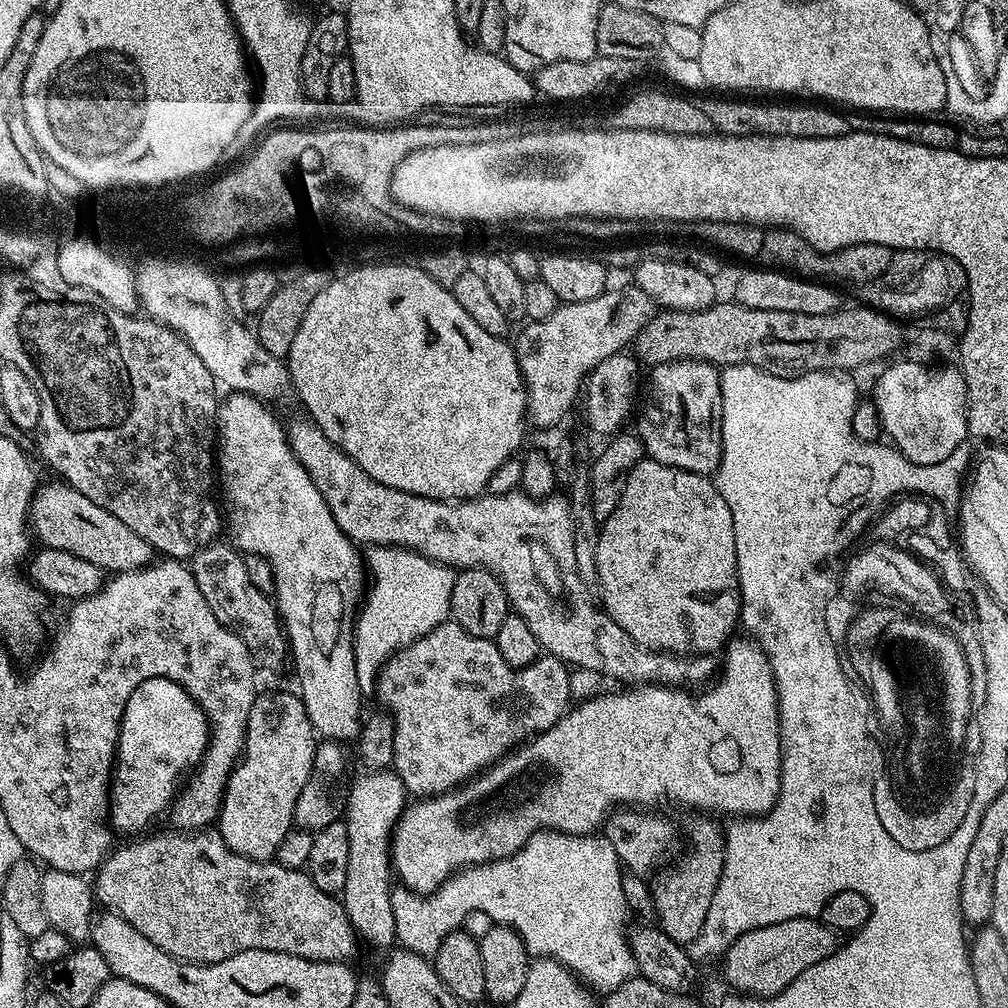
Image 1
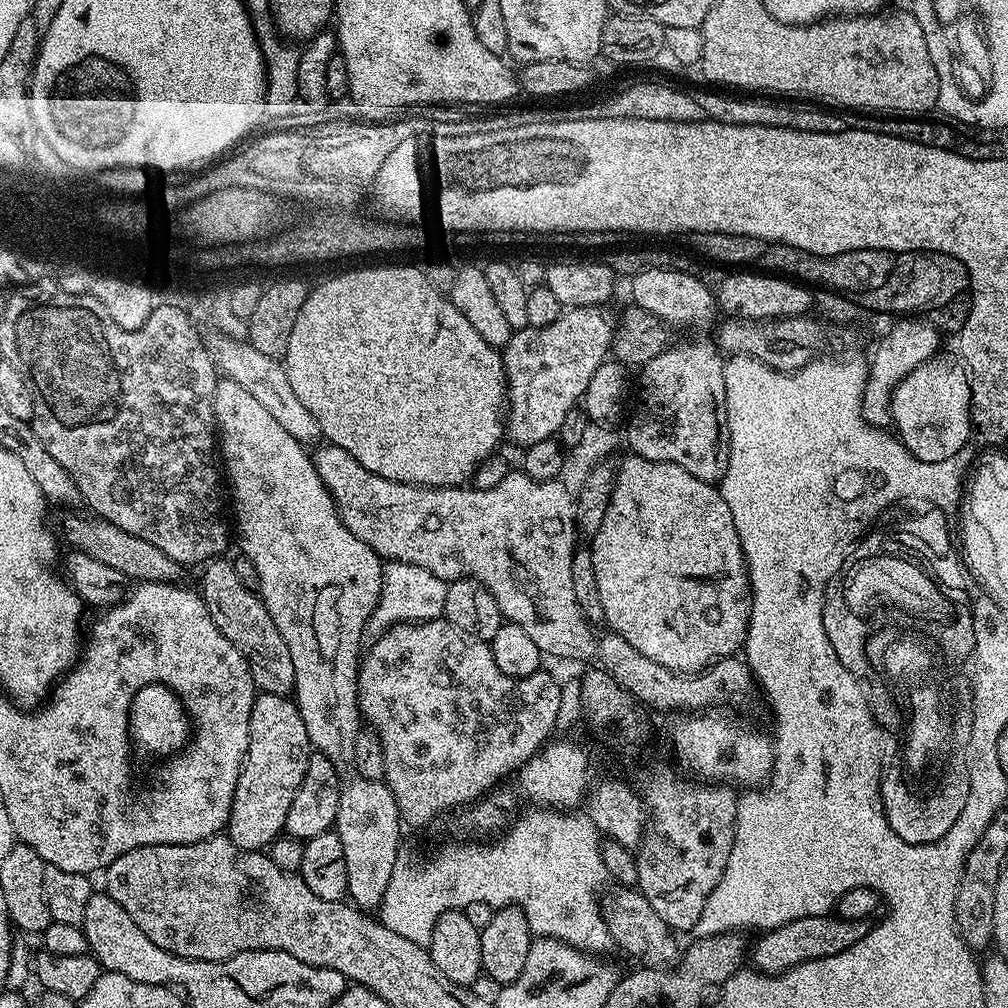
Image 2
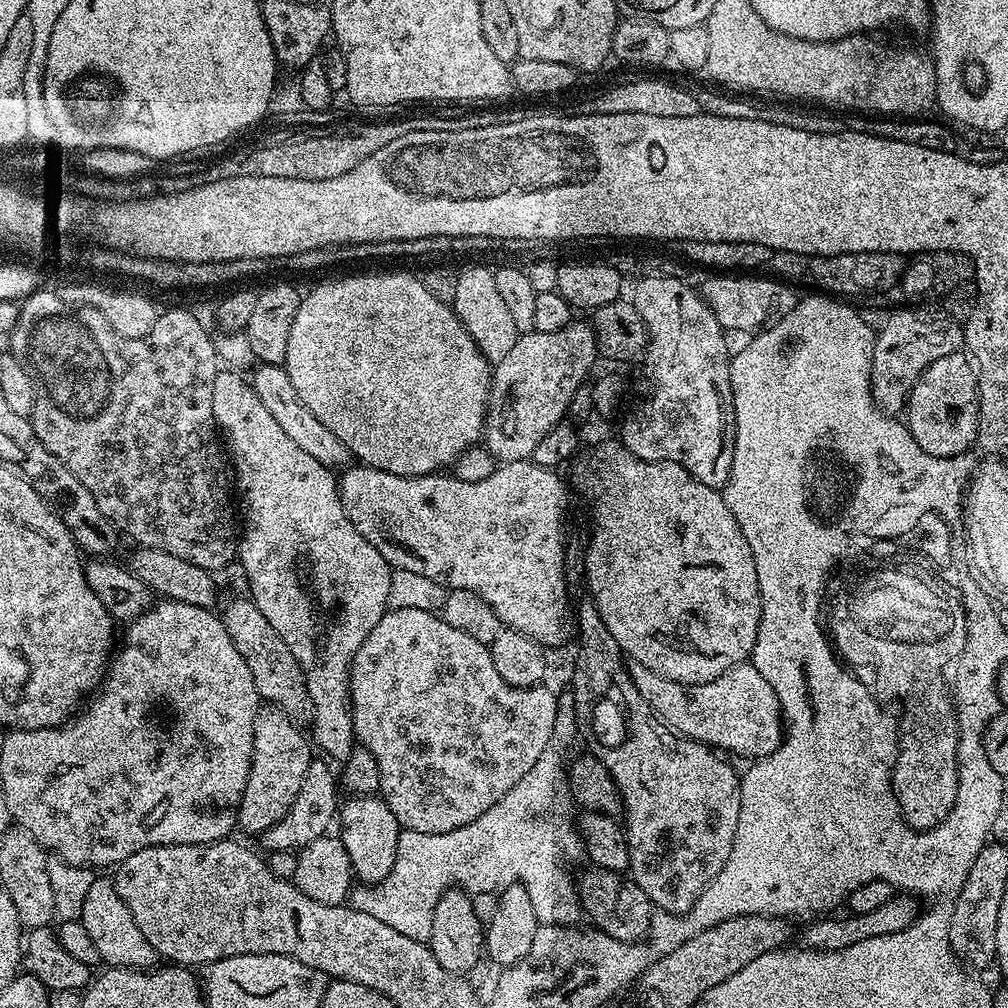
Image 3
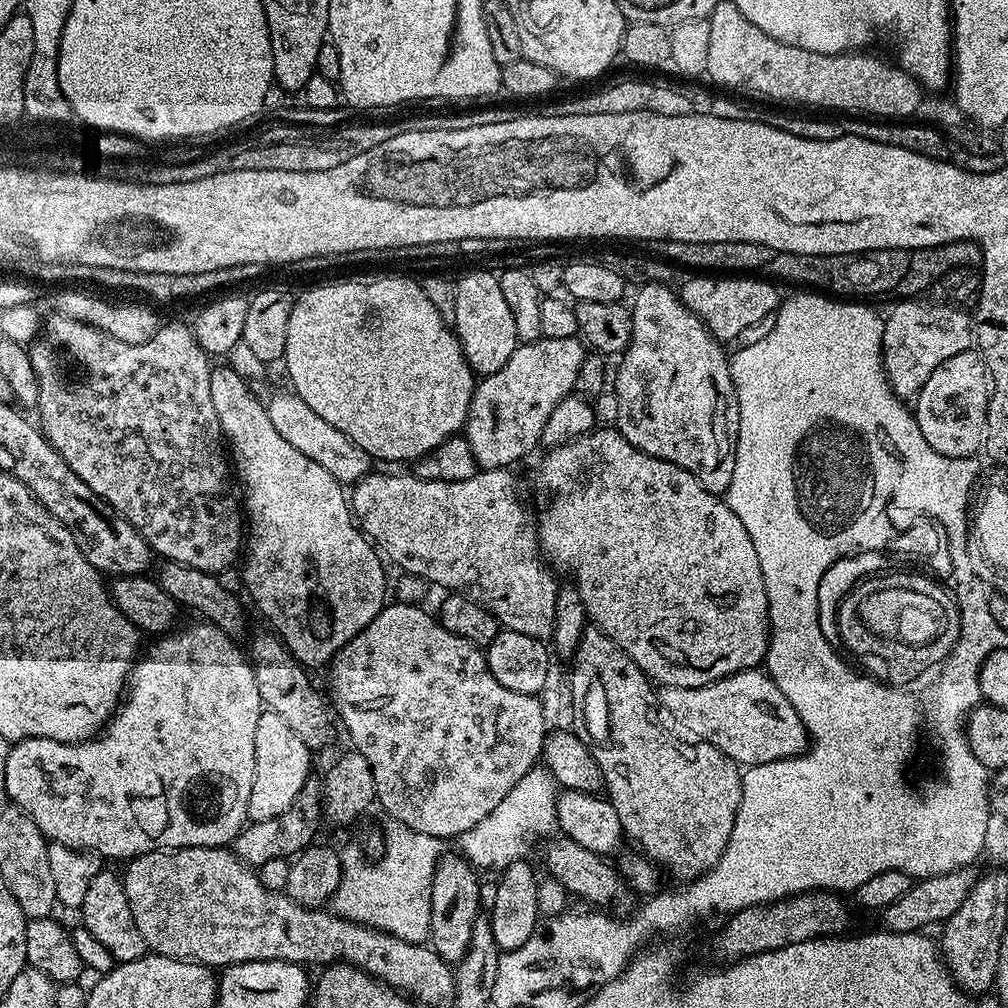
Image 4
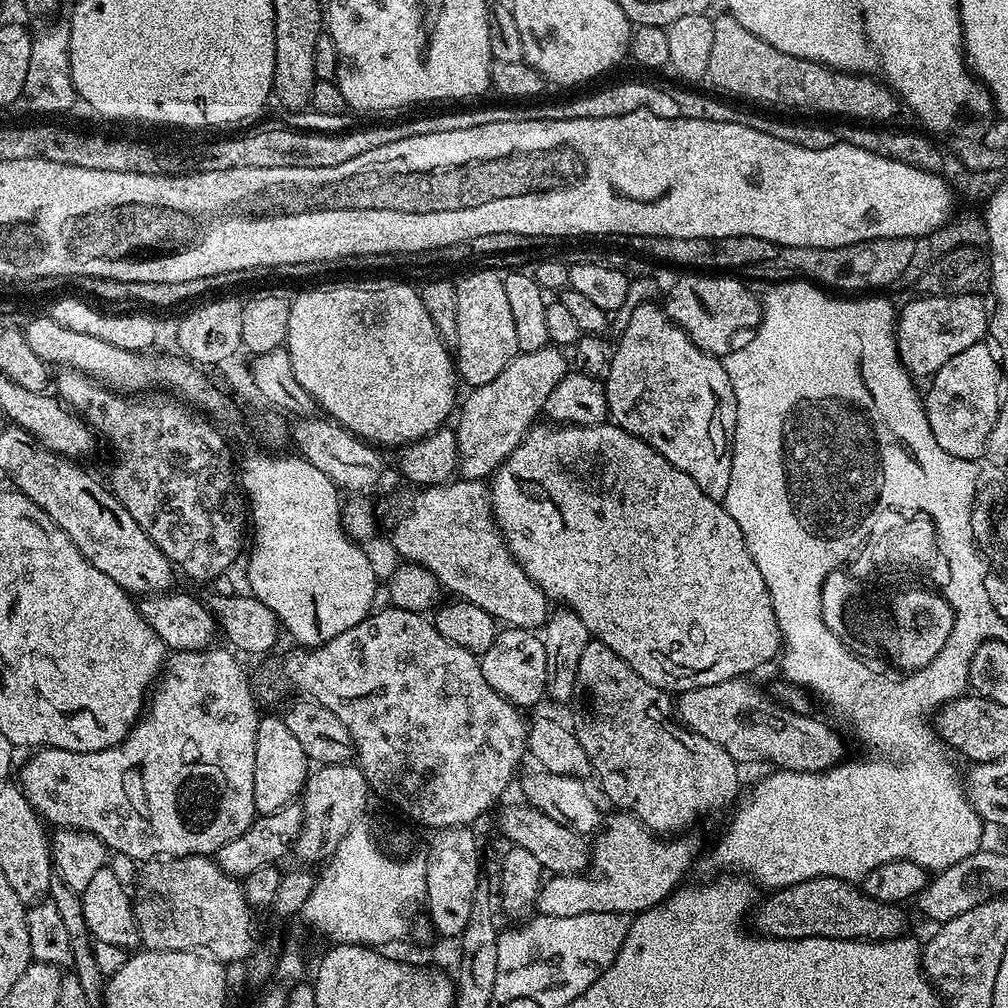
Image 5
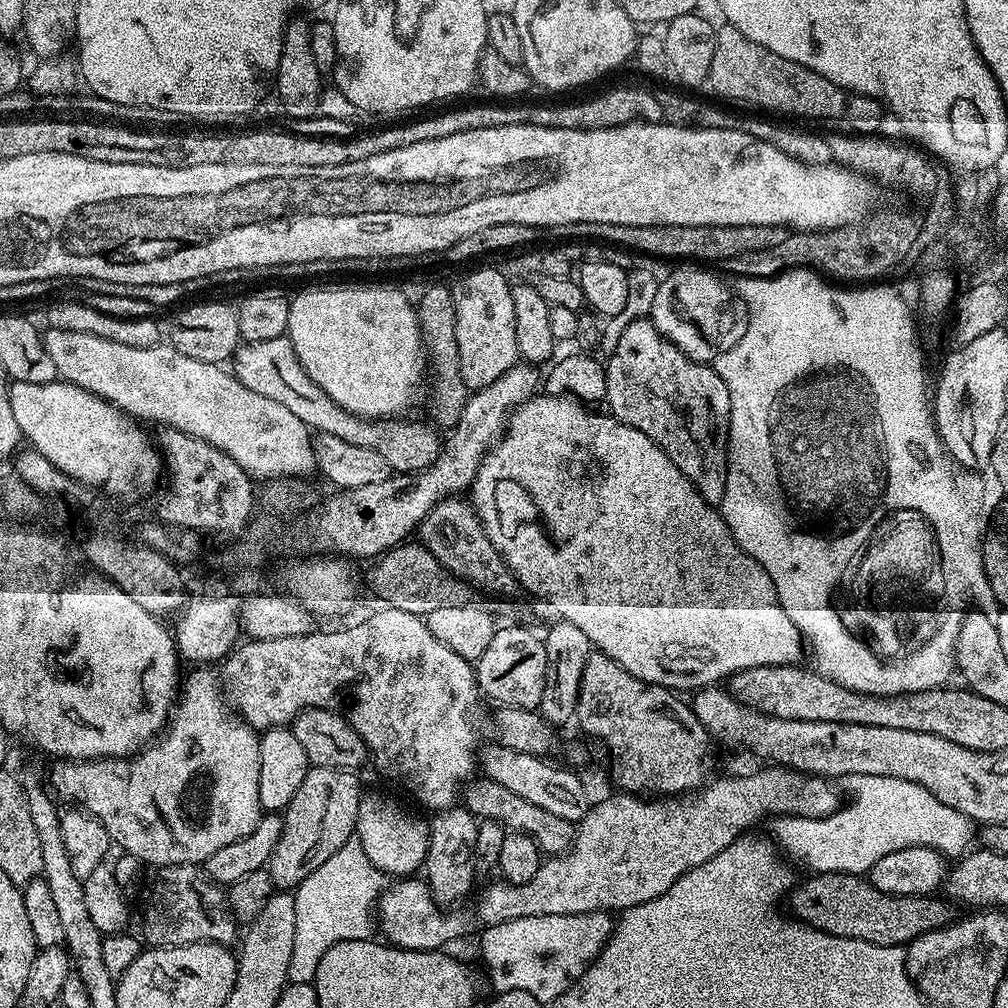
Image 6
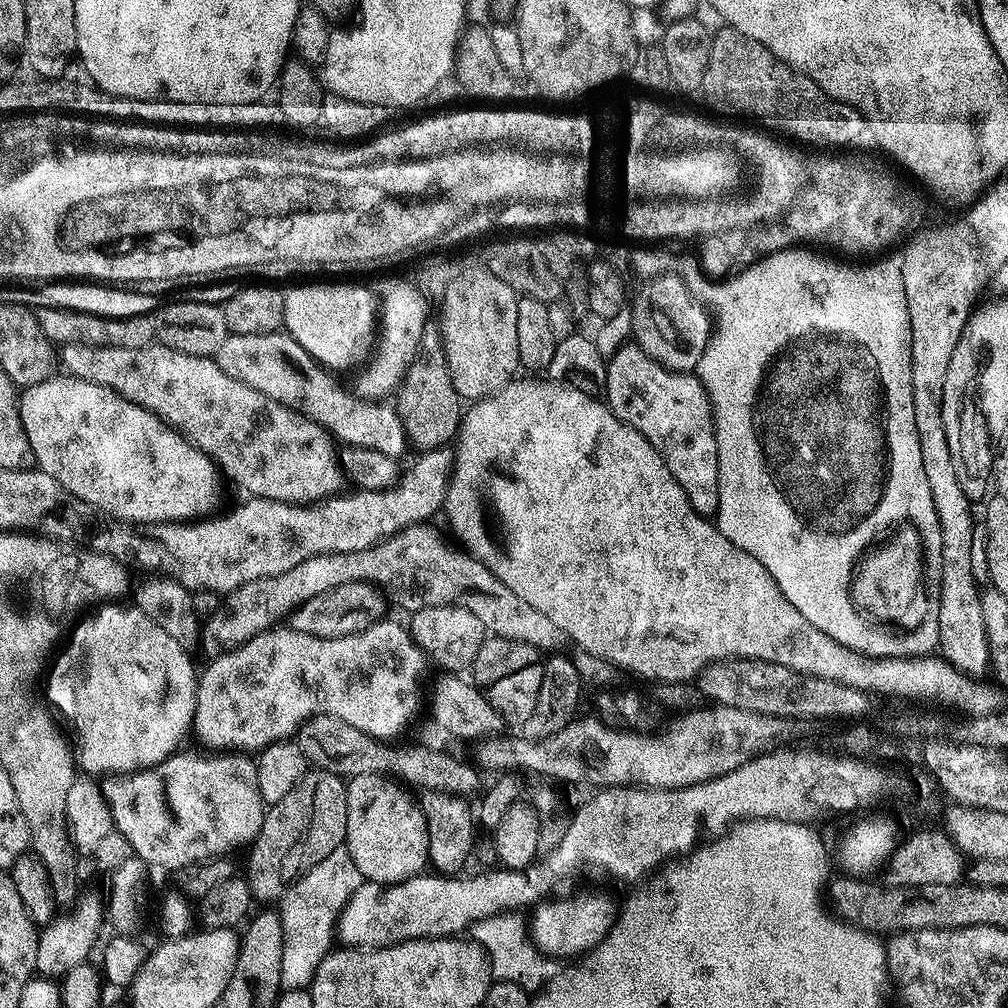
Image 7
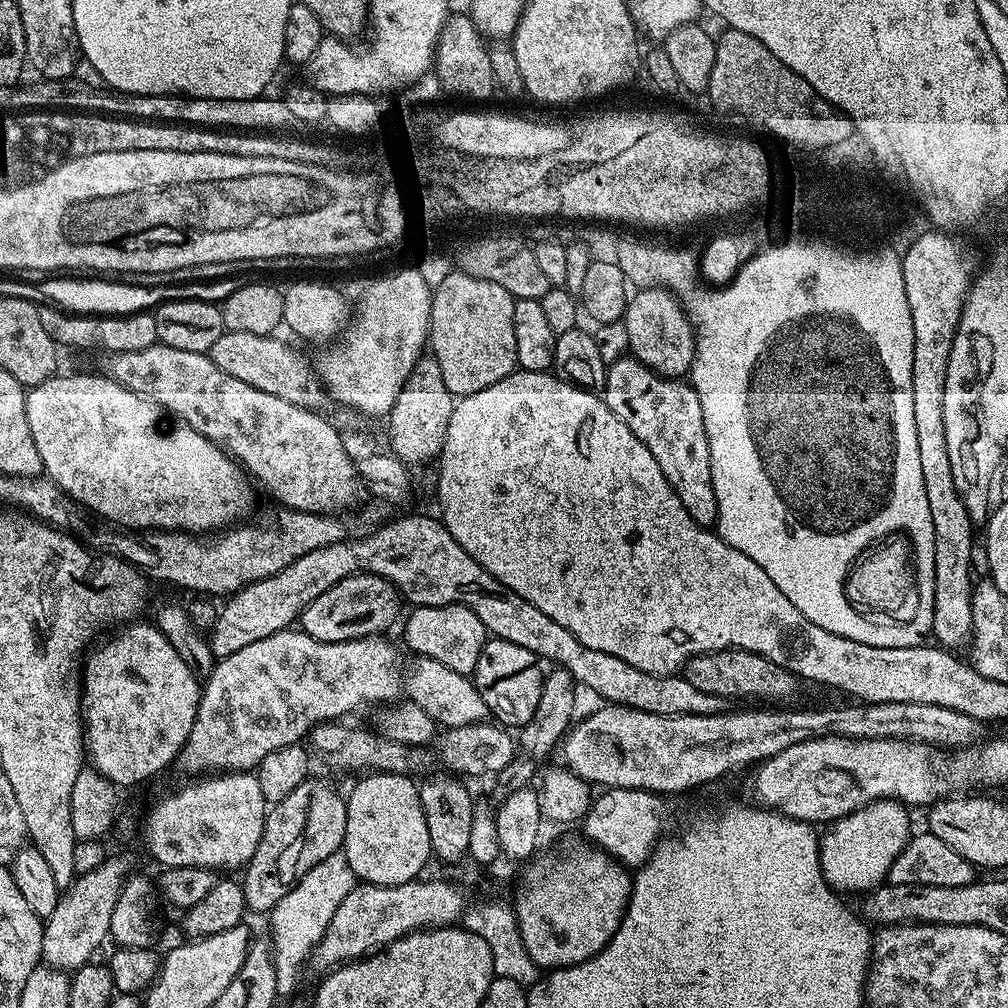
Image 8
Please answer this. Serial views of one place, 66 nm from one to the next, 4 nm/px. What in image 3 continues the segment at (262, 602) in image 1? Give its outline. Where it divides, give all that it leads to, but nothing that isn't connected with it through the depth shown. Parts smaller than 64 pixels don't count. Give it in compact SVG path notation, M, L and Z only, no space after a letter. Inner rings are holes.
M247 595L235 596L224 604L222 619L226 626L226 634L230 634L230 642L234 642L234 650L242 654L246 666L250 670L250 678L254 678L254 686L258 690L261 701L271 702L275 707L284 709L289 714L296 714L300 707L308 704L308 691L302 675L302 666L298 666L298 658L290 654L290 646L282 642L278 630L270 626L262 610Z

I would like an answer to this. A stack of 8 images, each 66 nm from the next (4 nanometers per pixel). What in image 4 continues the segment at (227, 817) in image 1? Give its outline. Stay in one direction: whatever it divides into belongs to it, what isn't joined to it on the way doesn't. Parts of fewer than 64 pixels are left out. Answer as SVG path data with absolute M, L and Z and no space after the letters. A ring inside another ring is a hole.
M271 710L261 712L258 727L254 729L254 786L250 786L249 821L267 822L269 818L278 818L278 814L286 814L286 810L290 810L294 798L298 798L302 786L313 775L312 756L313 749L308 748L306 742L302 742L302 738L290 730L290 726L286 726L283 718L278 718L278 714Z

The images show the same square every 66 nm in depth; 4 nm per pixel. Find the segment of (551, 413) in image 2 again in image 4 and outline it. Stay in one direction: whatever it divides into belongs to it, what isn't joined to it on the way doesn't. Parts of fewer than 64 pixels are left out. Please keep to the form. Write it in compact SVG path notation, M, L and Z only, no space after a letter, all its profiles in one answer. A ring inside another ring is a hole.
M576 336L520 342L517 343L514 354L510 354L510 362L506 362L502 370L483 377L477 383L470 402L468 421L464 424L462 432L468 437L470 450L474 452L474 458L481 469L511 469L512 464L518 463L523 456L530 455L538 448L543 427L546 426L551 411L558 406L561 399L573 391L585 355L585 345Z

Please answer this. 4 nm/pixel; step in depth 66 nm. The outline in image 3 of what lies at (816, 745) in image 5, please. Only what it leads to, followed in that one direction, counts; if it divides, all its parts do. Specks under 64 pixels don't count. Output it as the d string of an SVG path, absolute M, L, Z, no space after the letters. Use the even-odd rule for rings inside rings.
M635 662L628 664L628 673L634 686L638 686L638 694L646 698L646 706L650 706L660 723L689 740L699 740L736 756L763 758L775 754L786 735L778 694L774 694L774 686L750 662L730 666L718 678L701 684L674 682Z

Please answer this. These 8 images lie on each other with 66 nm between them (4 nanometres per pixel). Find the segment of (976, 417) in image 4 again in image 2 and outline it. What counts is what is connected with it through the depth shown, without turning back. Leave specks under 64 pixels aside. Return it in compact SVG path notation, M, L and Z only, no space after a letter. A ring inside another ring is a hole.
M937 354L915 368L892 391L892 424L895 435L918 458L927 464L961 455L968 444L972 427L972 382L968 369L955 355Z

